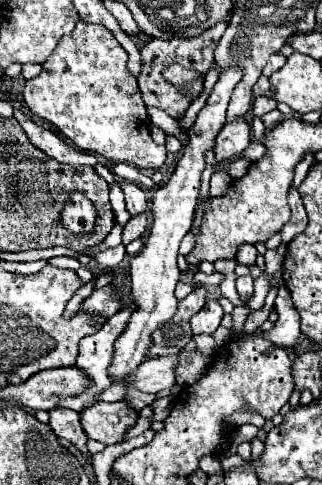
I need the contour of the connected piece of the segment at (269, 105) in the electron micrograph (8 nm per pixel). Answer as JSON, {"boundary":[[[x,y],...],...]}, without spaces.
{"boundary":[[[256,96],[254,98],[254,106],[252,106],[252,112],[254,116],[264,116],[266,112],[272,112],[278,108],[278,102],[274,98],[268,98],[268,96]]]}

